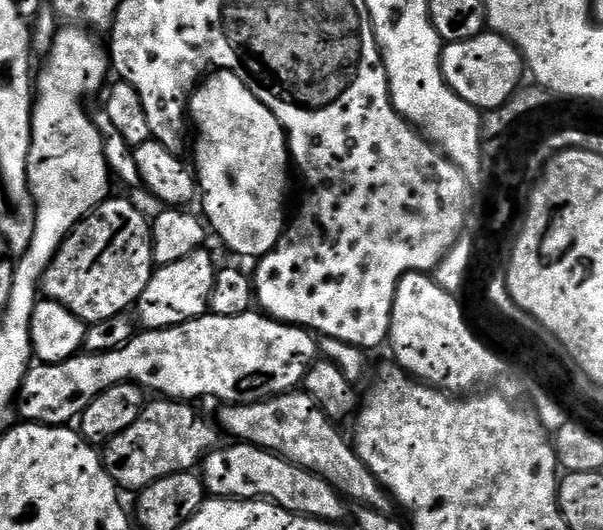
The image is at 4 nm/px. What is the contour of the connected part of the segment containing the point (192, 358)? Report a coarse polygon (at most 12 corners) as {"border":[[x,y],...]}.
{"border":[[258,310],[139,331],[26,371],[20,416],[104,390],[251,404],[295,391],[315,333]]}

